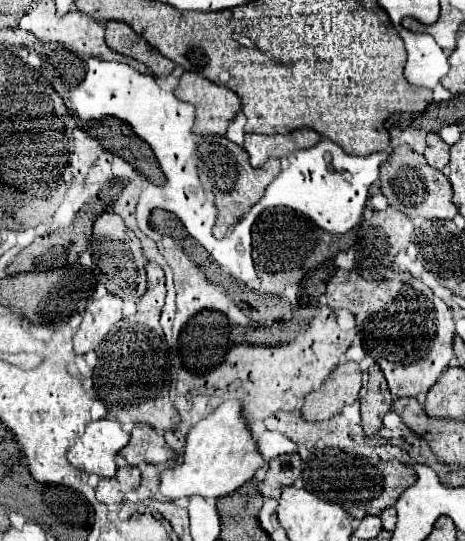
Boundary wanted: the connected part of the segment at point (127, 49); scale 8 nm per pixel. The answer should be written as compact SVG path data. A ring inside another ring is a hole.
M106 22L106 44L118 54L146 64L158 78L164 78L174 70L172 60L164 58L140 34L134 34L134 30L122 22Z

